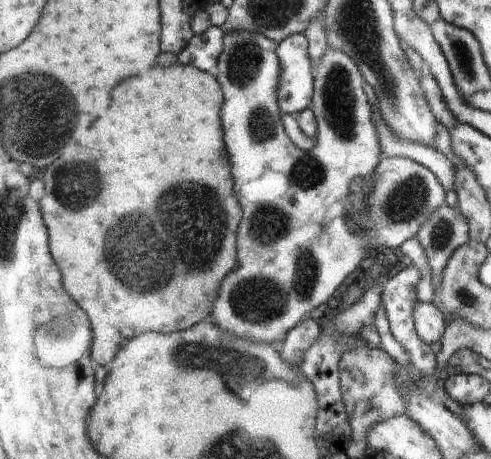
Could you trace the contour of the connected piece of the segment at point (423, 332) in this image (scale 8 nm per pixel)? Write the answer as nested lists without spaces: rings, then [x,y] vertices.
[[[417,300],[412,315],[414,316],[414,333],[418,333],[417,339],[429,346],[439,343],[446,327],[442,310],[435,305],[420,303]]]

